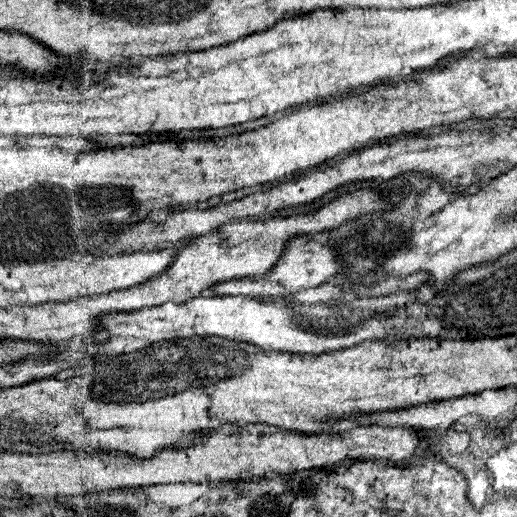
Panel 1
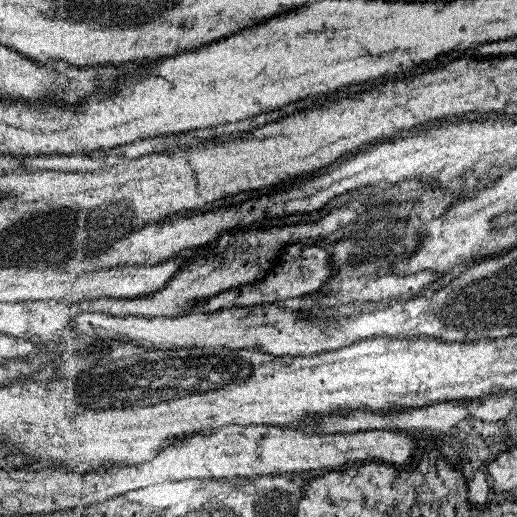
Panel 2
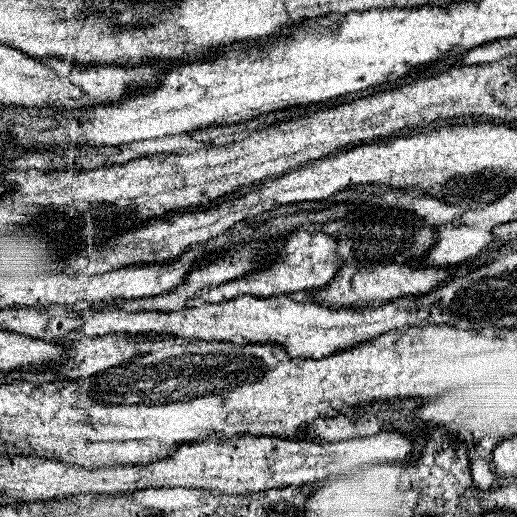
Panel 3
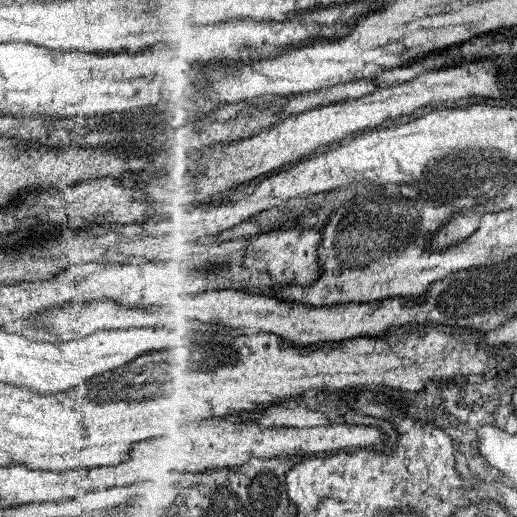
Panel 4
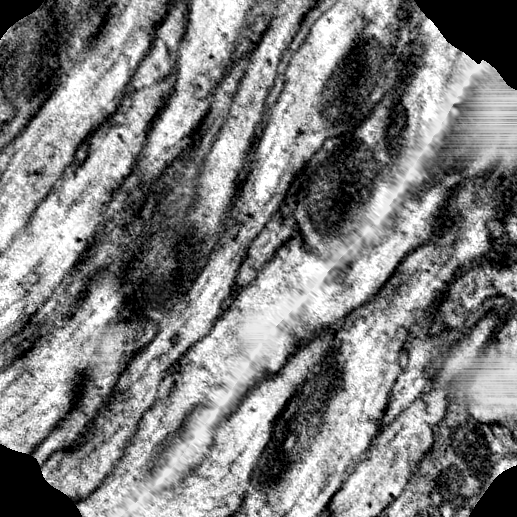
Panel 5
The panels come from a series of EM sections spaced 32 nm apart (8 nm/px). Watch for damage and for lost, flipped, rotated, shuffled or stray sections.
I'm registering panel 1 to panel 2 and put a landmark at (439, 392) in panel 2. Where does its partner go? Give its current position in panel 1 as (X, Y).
(439, 389)

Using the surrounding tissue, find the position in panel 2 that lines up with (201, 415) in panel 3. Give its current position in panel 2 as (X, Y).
(184, 414)

